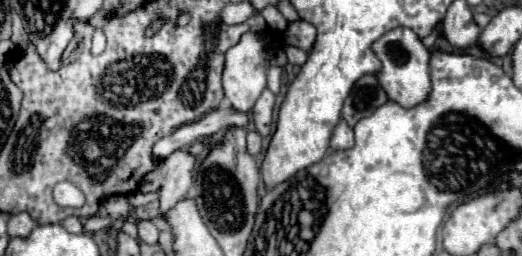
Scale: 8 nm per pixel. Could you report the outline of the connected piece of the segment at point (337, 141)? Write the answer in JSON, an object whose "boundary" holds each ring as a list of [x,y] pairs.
{"boundary":[[[346,122],[336,124],[332,136],[330,136],[330,148],[332,150],[348,150],[354,144],[354,132]]]}

